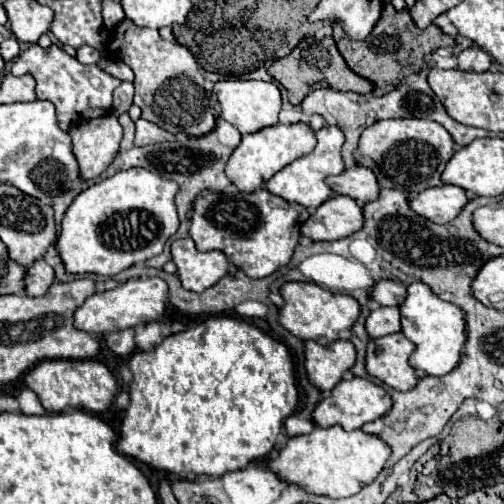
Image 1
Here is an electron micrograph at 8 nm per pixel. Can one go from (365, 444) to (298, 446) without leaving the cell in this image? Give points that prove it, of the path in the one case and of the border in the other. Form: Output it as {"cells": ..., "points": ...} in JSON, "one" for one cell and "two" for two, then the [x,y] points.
{"cells":"one","points":[[356,458]]}

